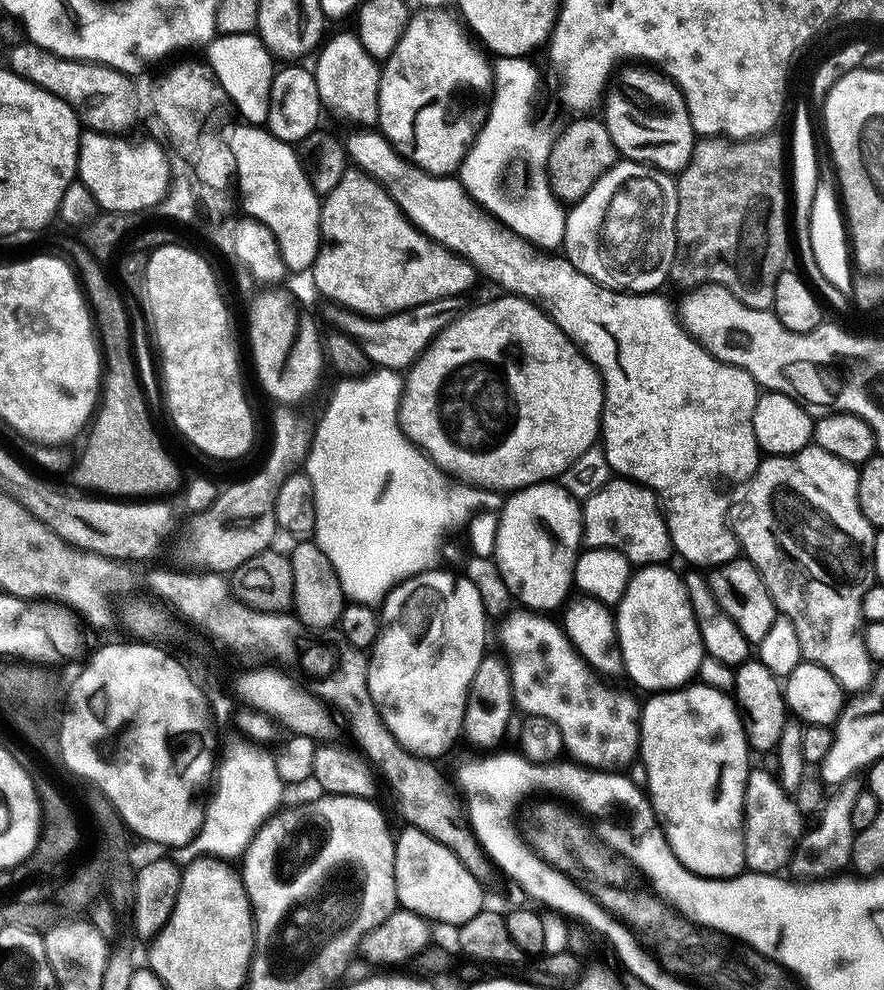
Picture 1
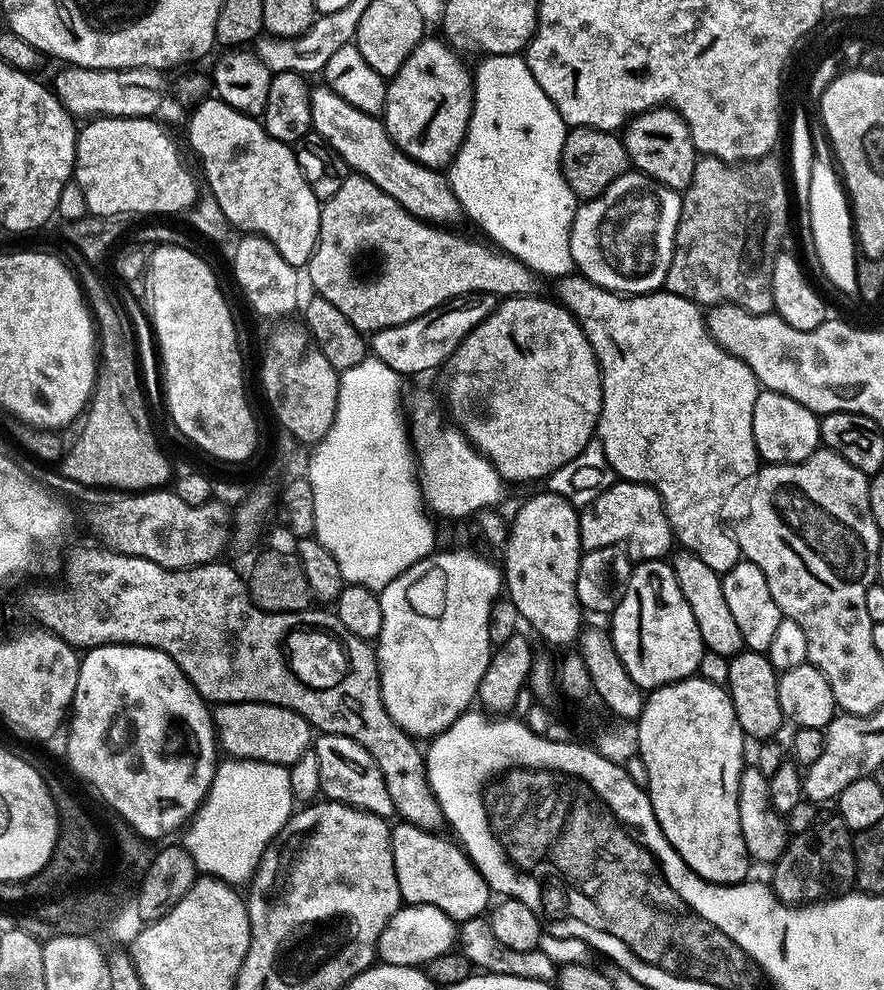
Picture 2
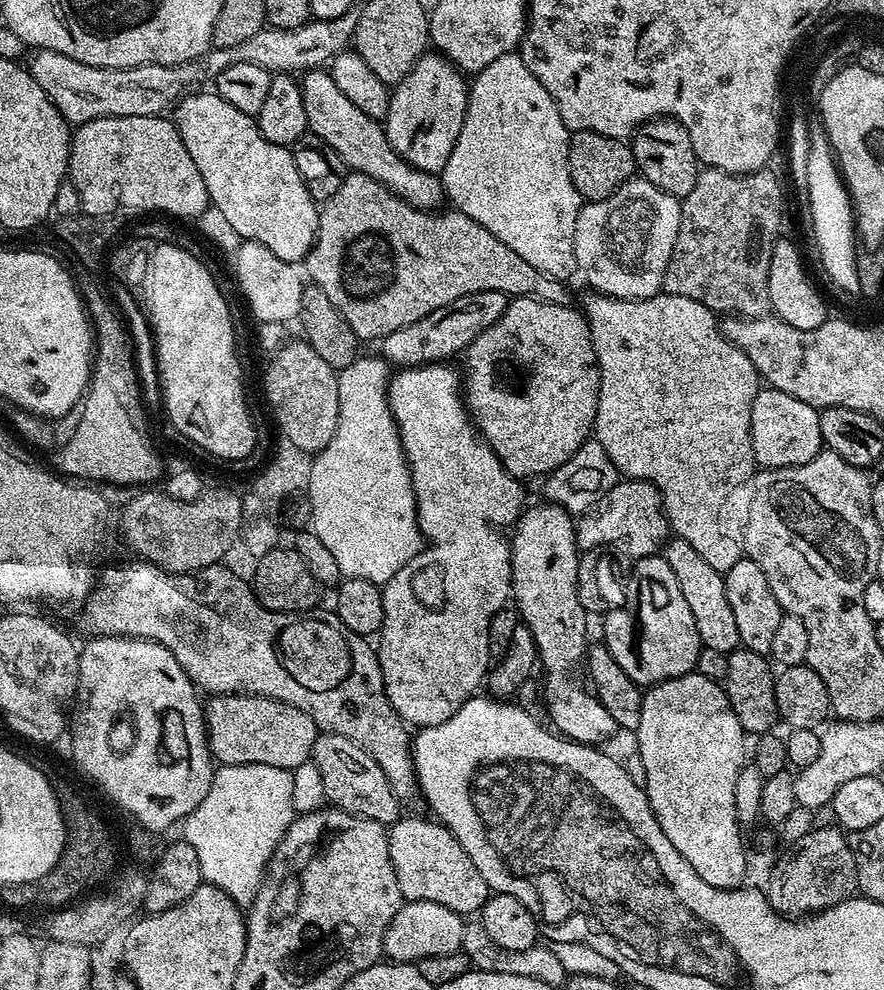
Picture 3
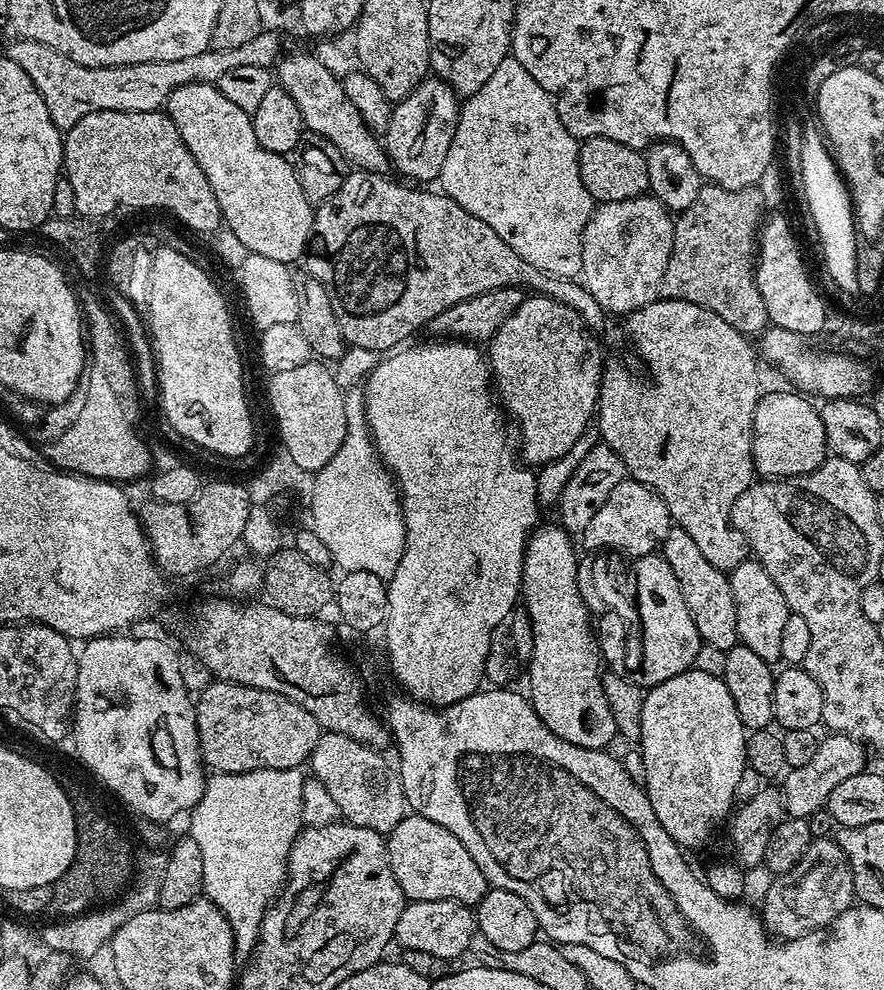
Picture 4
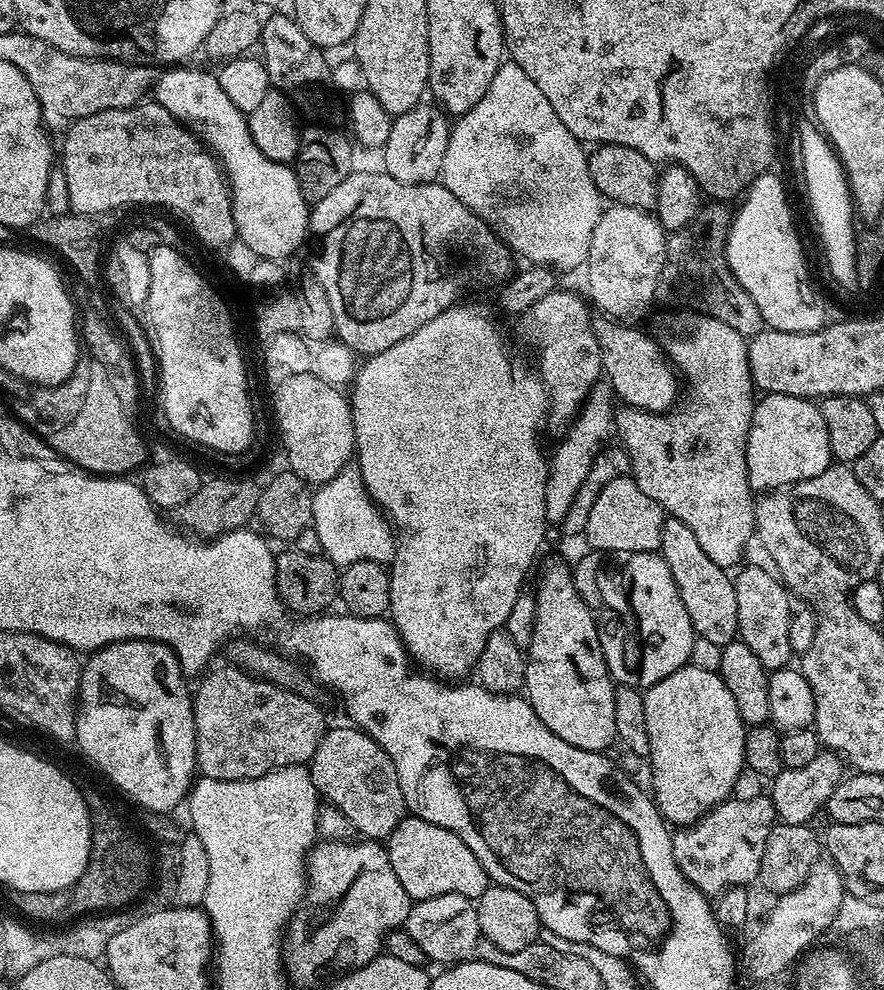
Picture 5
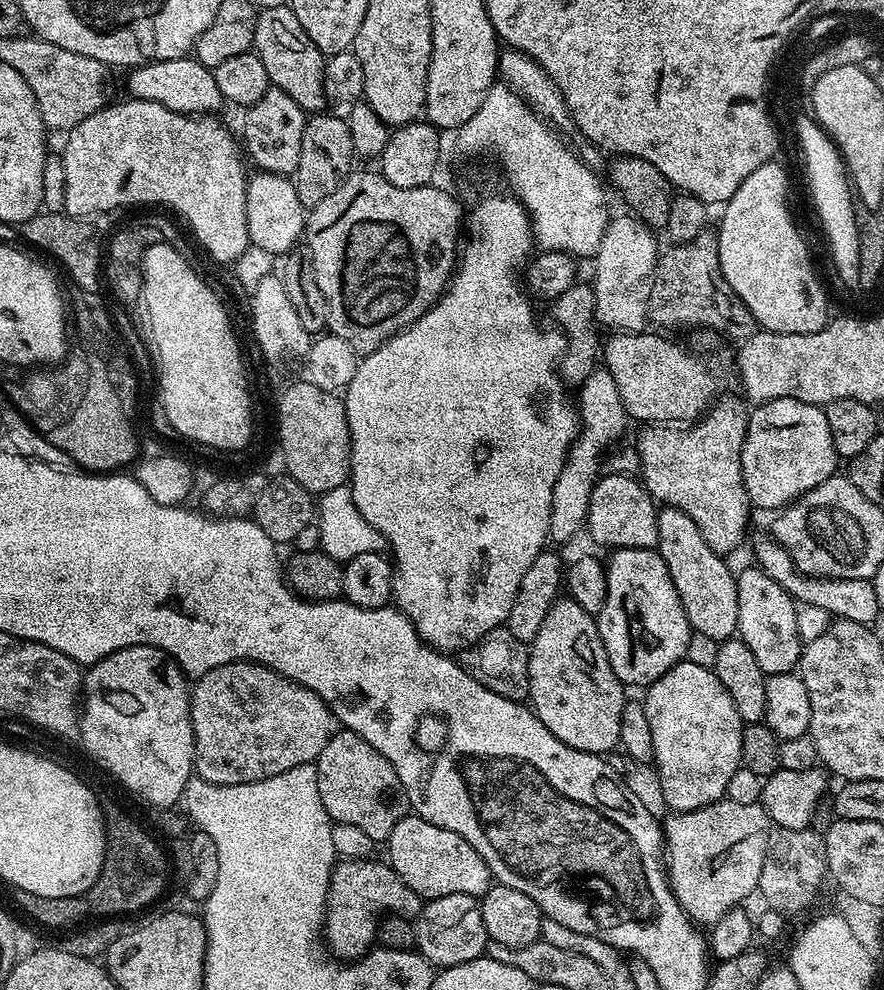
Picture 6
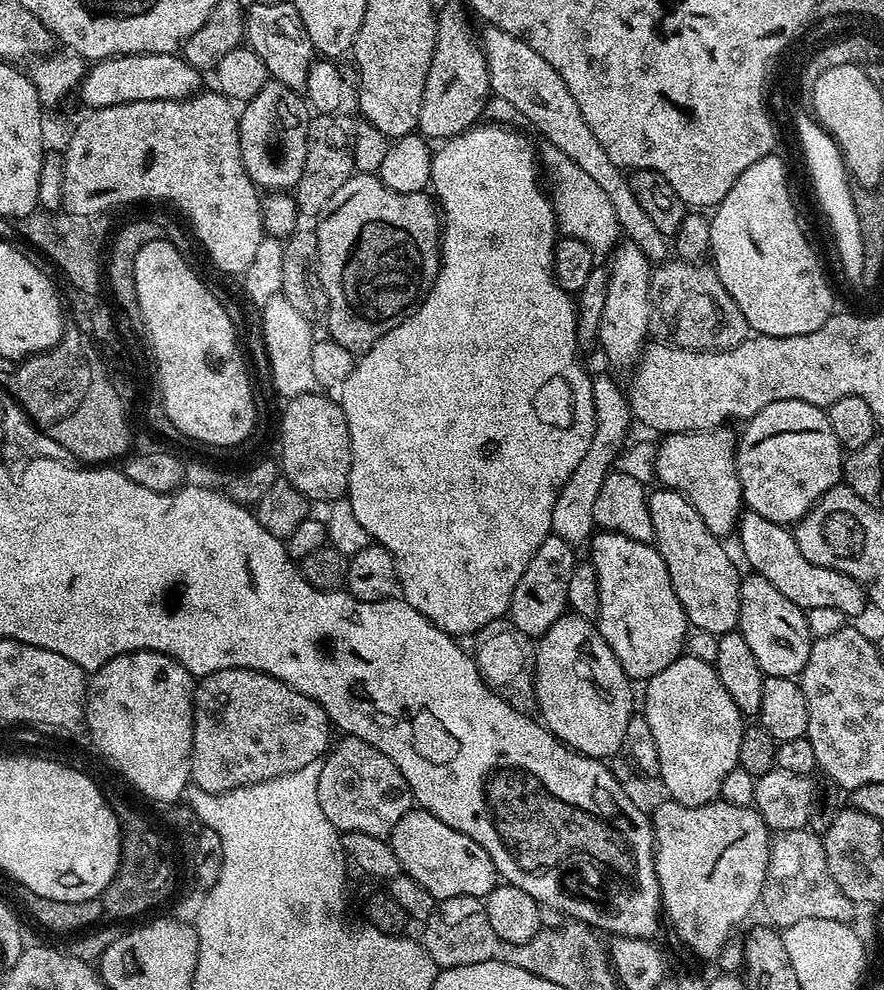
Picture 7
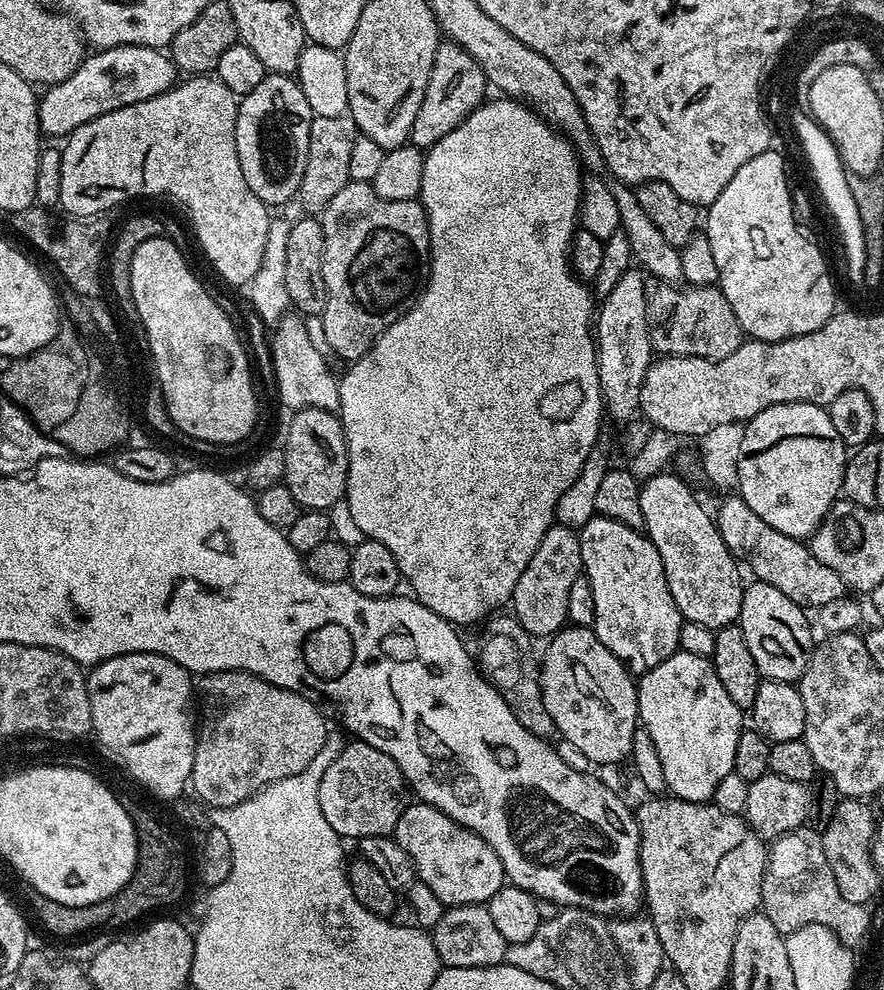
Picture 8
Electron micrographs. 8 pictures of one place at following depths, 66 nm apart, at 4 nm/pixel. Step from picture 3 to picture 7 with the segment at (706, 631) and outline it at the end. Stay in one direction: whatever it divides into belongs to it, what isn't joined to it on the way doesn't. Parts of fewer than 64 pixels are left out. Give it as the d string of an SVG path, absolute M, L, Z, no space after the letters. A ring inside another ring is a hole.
M663 486L649 491L650 522L654 522L656 539L654 546L670 570L670 582L682 610L688 616L688 623L698 630L710 630L710 634L721 637L737 631L740 623L740 582L742 572L736 569L734 561L723 548L721 537L715 536L698 518L698 510L682 493Z

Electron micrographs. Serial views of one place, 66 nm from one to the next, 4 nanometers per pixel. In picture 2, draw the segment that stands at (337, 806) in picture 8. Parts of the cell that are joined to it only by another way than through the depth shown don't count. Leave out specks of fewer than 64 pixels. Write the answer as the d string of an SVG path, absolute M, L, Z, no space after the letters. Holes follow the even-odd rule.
M320 734L315 737L314 751L318 758L318 774L320 775L320 792L329 801L337 804L348 804L352 808L360 808L375 816L385 818L393 815L390 802L390 790L386 790L386 778L382 778L382 770L378 770L378 762L358 742L345 736L329 736Z

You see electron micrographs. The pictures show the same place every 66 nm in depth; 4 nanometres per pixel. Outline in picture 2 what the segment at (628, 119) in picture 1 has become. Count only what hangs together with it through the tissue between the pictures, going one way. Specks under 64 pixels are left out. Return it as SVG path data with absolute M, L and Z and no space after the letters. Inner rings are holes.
M657 106L632 116L623 129L622 139L633 169L643 172L646 176L653 176L667 188L683 190L690 186L698 153L686 122L675 108Z

